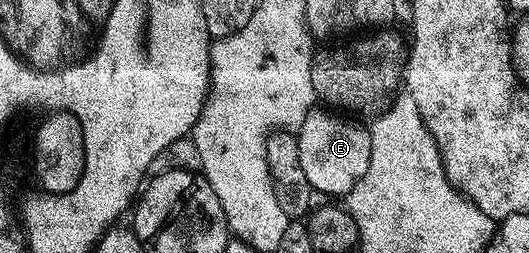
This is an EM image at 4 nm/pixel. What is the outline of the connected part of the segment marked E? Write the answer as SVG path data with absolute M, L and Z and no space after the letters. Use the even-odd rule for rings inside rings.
M321 107L318 108L313 111L308 110L303 115L306 116L299 129L297 128L299 161L314 192L343 197L362 179L370 165L371 137L369 127L366 124L361 124L364 122L360 120L338 115Z

